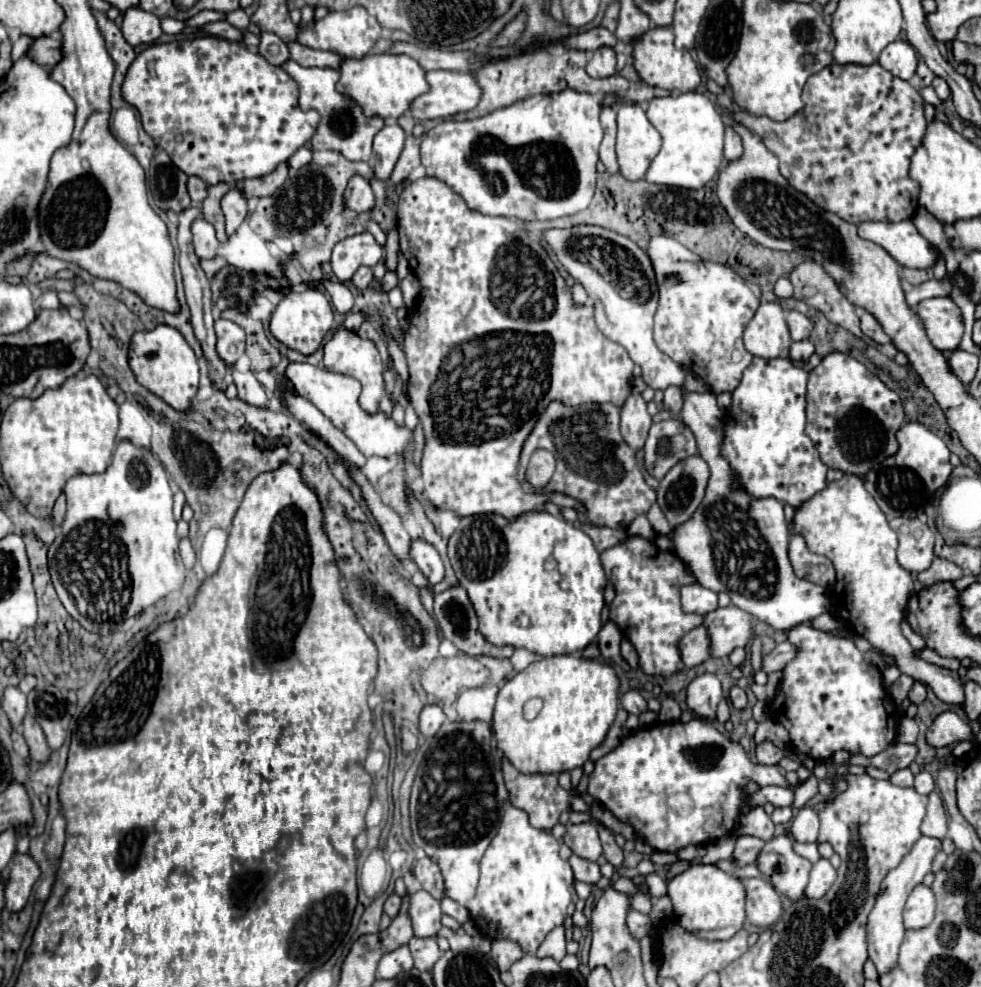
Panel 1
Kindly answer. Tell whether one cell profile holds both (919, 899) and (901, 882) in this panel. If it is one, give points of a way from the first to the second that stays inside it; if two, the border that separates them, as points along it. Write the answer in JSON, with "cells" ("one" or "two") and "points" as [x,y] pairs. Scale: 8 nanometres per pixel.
{"cells":"two","points":[[907,931],[903,923],[905,903],[910,892],[918,884],[923,883]]}

